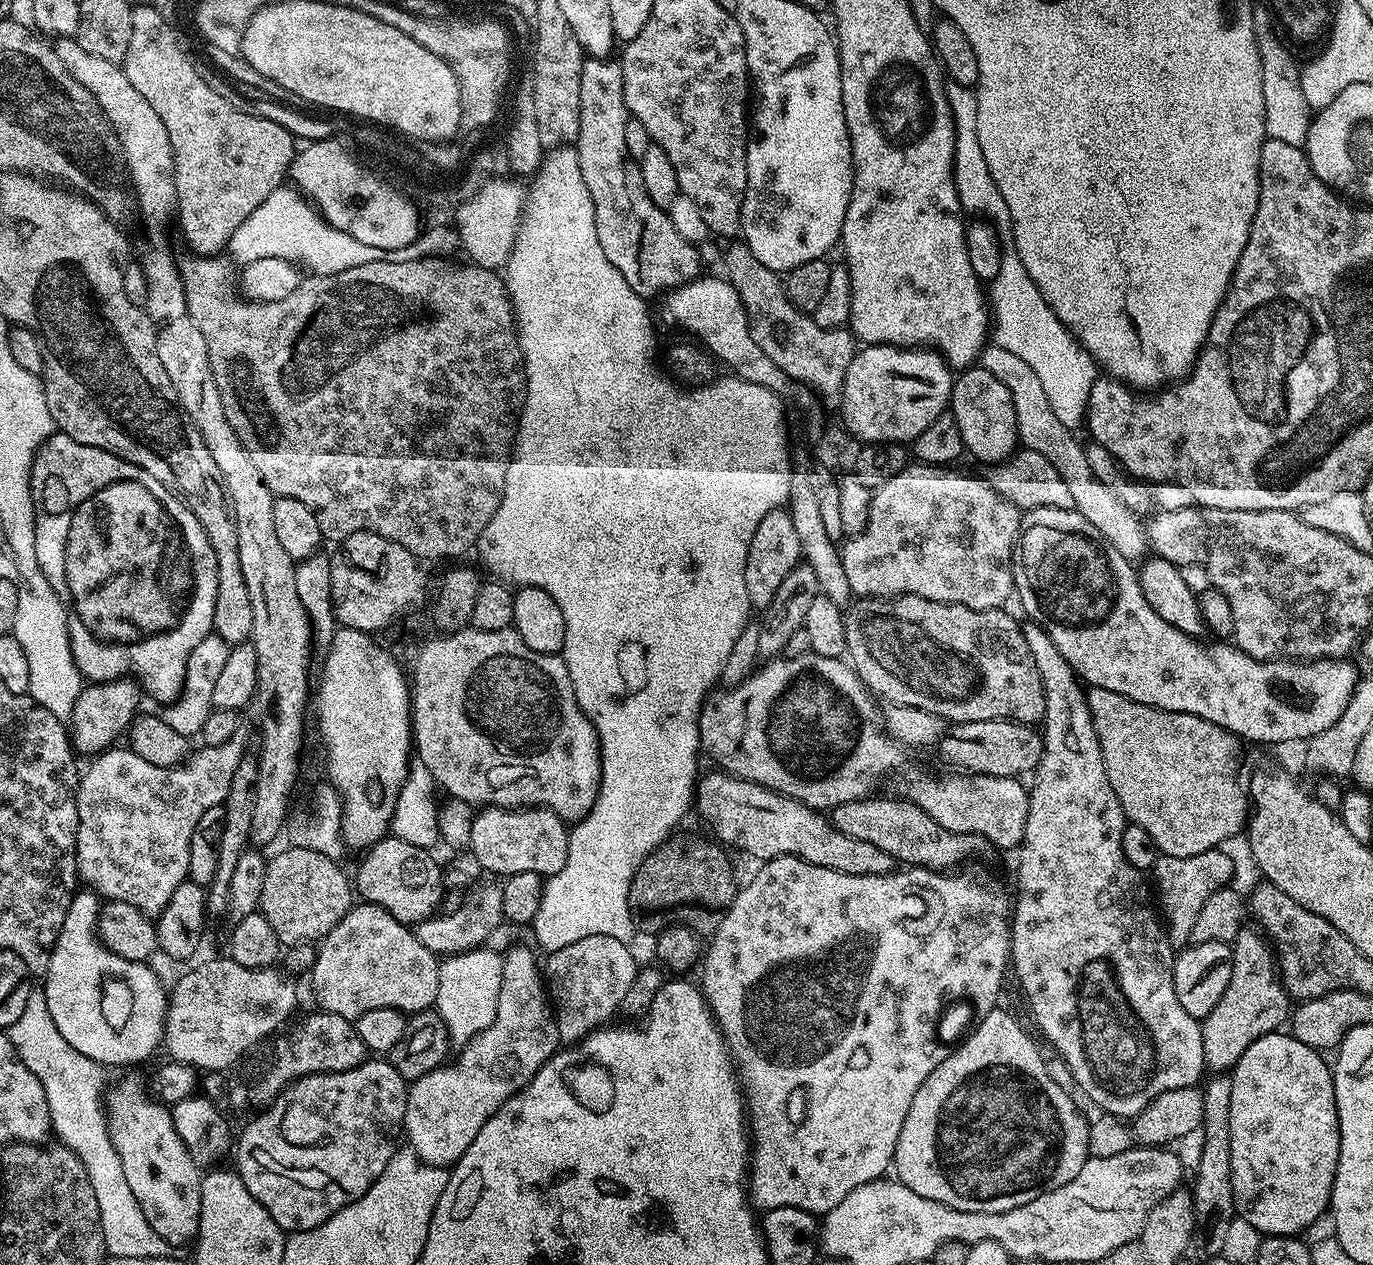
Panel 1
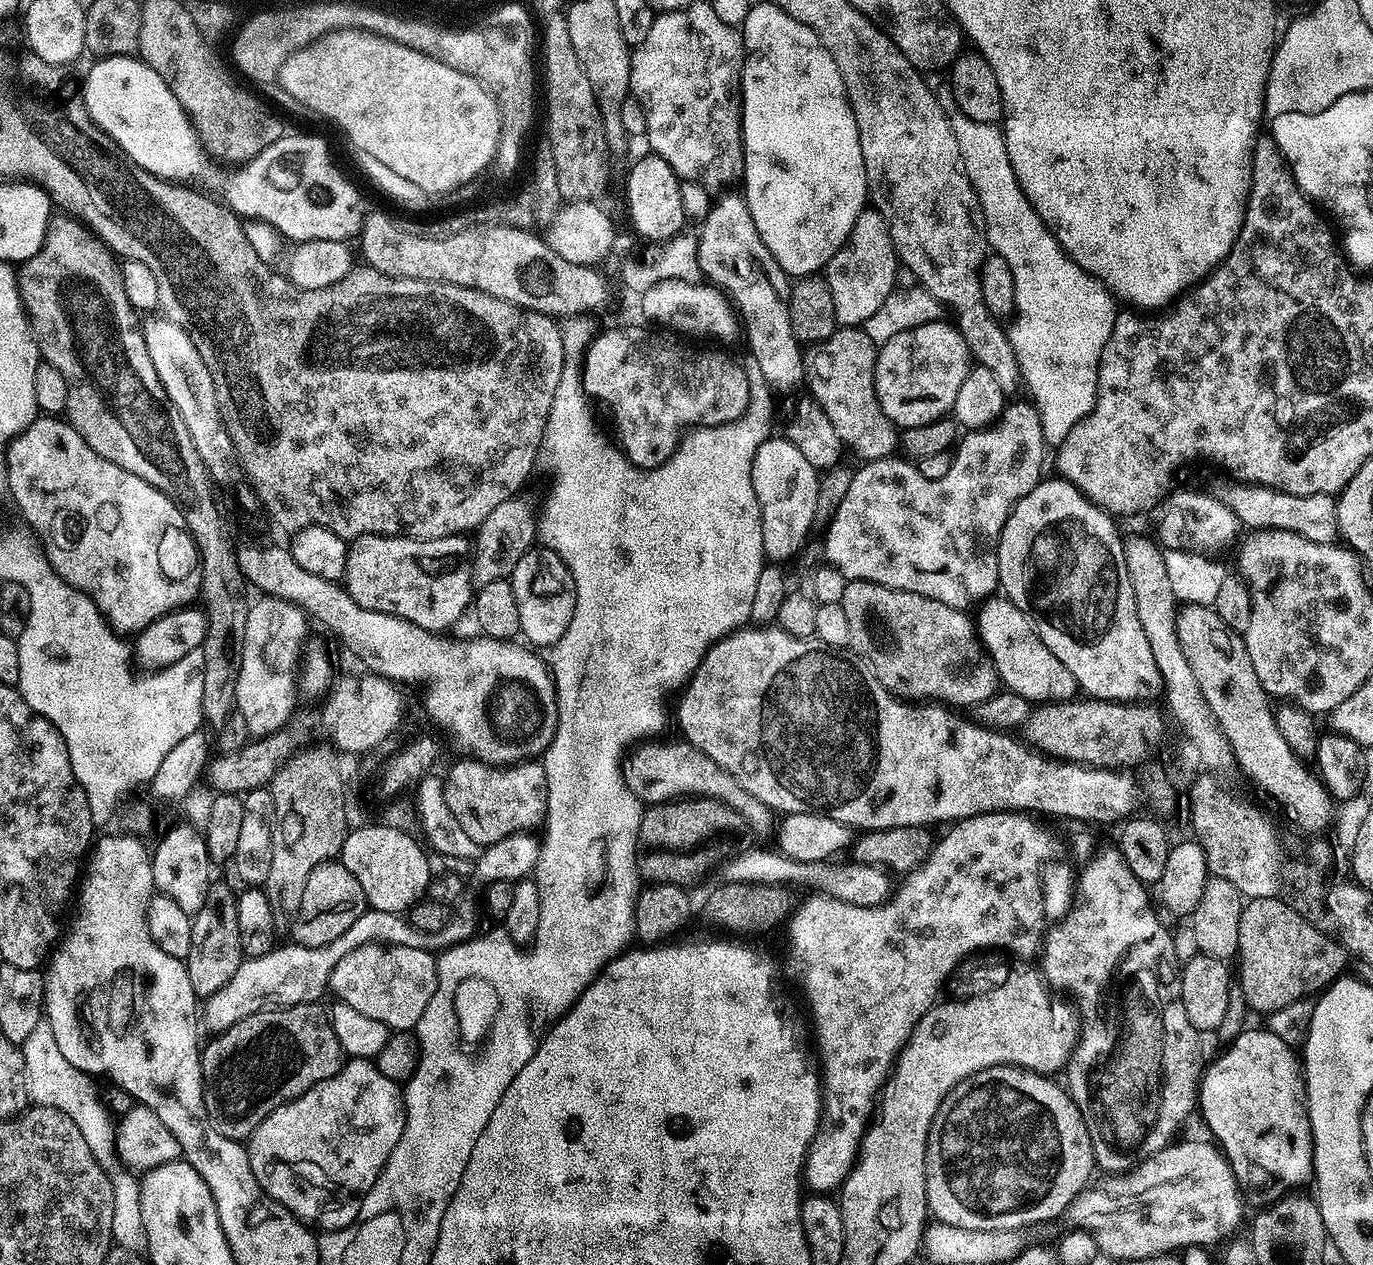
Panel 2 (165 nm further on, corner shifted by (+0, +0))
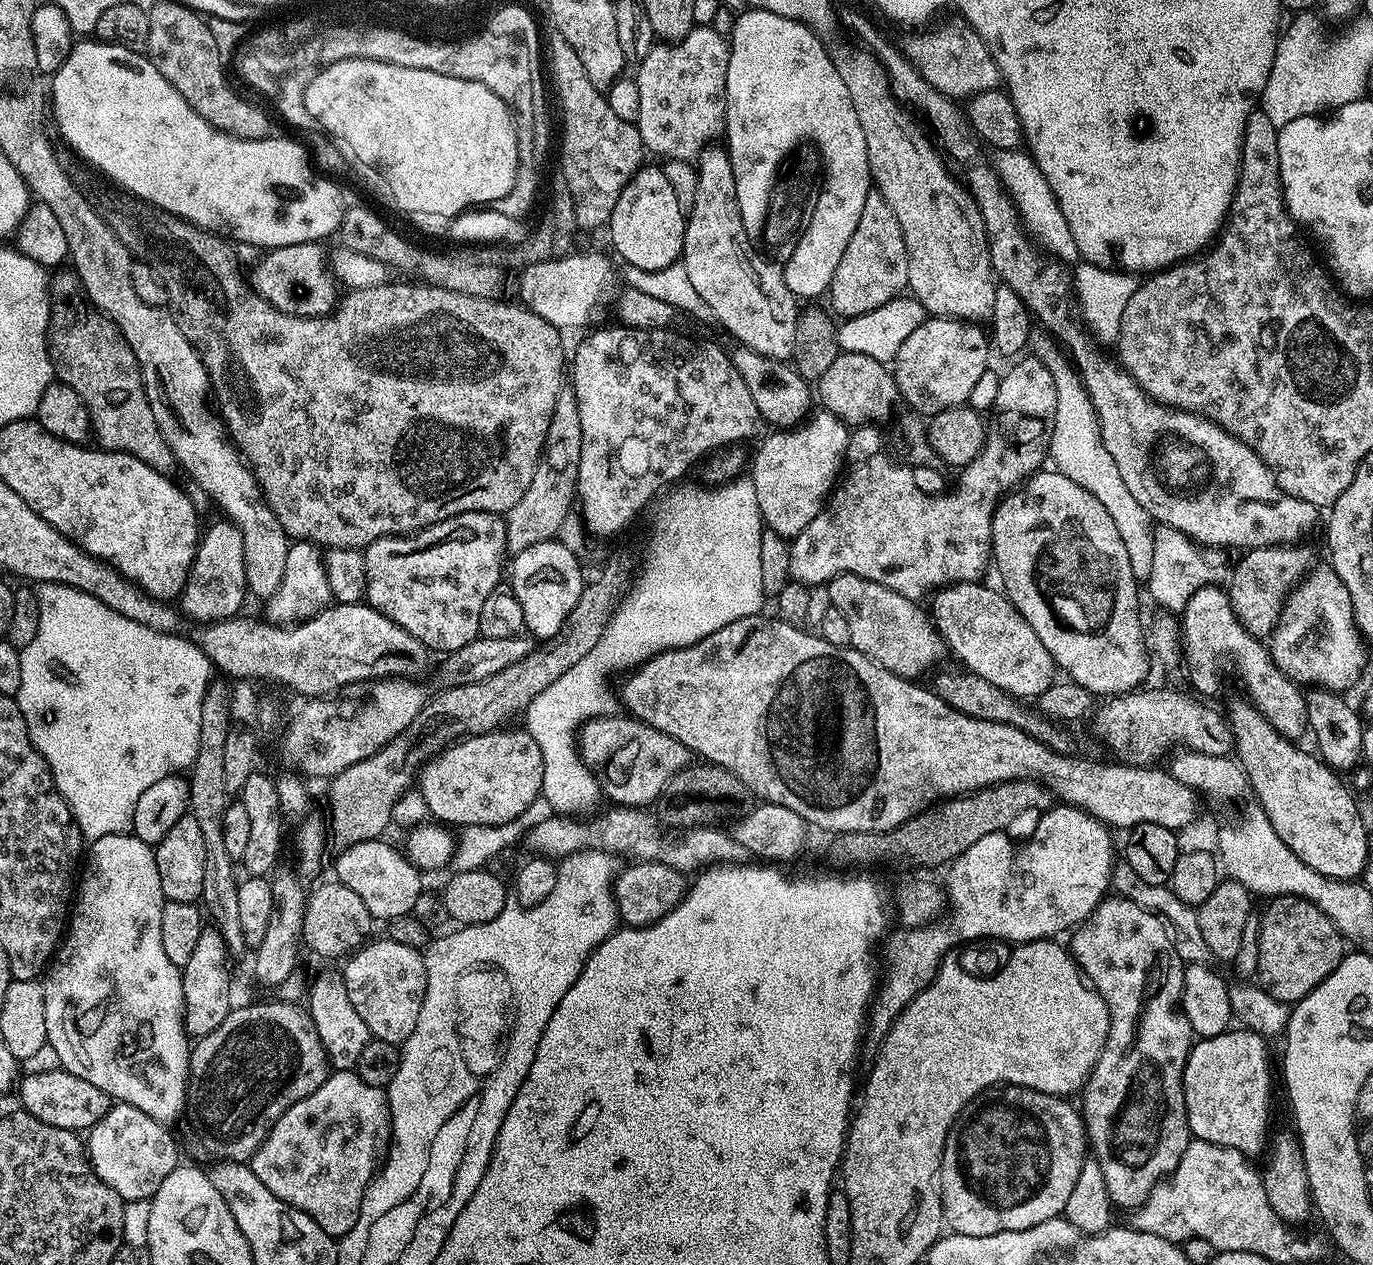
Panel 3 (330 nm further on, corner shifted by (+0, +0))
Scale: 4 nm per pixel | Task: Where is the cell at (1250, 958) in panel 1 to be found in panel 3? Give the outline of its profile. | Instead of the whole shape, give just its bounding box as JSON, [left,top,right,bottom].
[1256,896,1346,1006]

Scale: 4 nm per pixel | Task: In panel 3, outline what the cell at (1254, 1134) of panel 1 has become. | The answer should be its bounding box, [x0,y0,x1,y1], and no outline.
[1184,1030,1272,1154]

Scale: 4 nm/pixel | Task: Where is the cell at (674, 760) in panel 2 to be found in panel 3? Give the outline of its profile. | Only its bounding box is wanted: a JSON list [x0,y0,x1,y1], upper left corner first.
[578,714,690,806]

